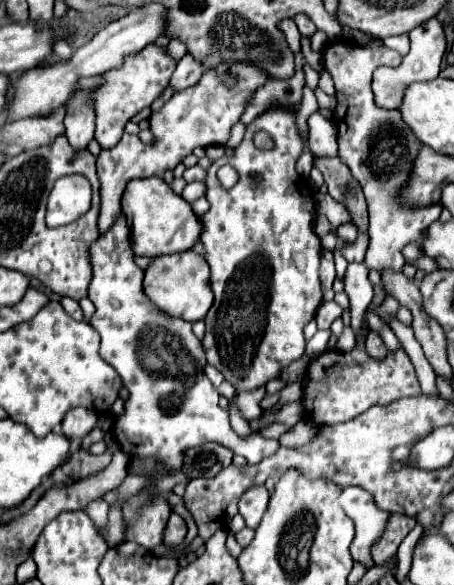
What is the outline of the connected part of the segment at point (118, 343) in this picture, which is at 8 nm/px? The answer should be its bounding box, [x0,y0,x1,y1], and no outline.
[88,215,280,479]

